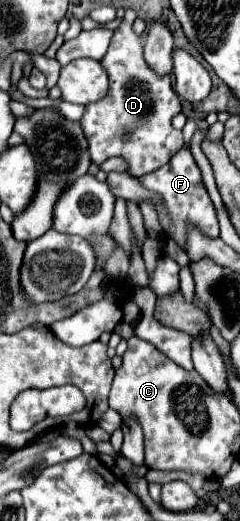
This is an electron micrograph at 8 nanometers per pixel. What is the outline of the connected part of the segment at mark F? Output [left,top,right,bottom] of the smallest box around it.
[141,147,219,247]

